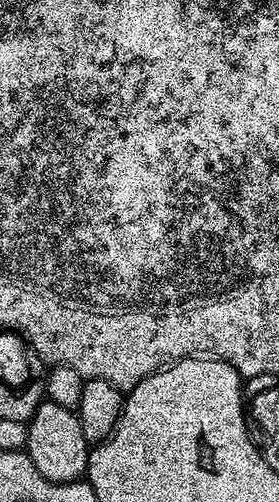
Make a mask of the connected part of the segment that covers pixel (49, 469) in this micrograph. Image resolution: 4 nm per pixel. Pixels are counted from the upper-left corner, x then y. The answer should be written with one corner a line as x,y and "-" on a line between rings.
50,401
40,403
27,426
27,456
33,461
37,473
54,483
74,483
87,474
89,444
81,429
78,414
72,408

